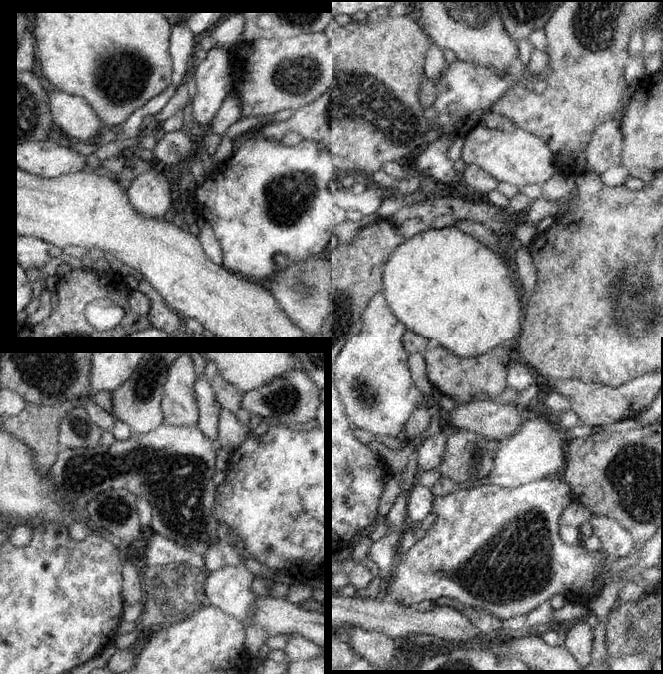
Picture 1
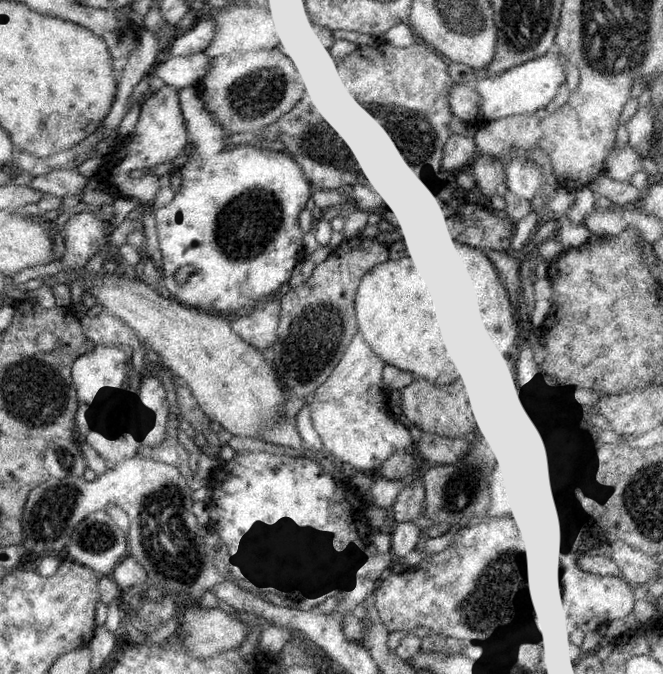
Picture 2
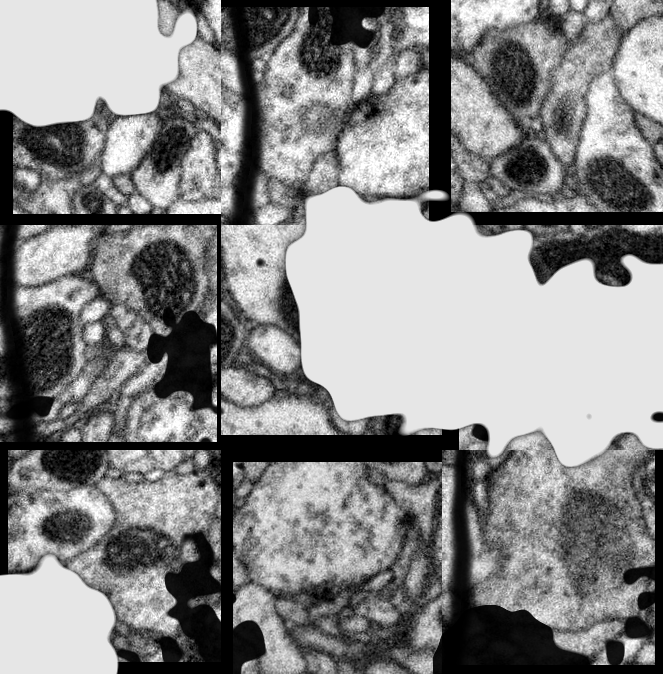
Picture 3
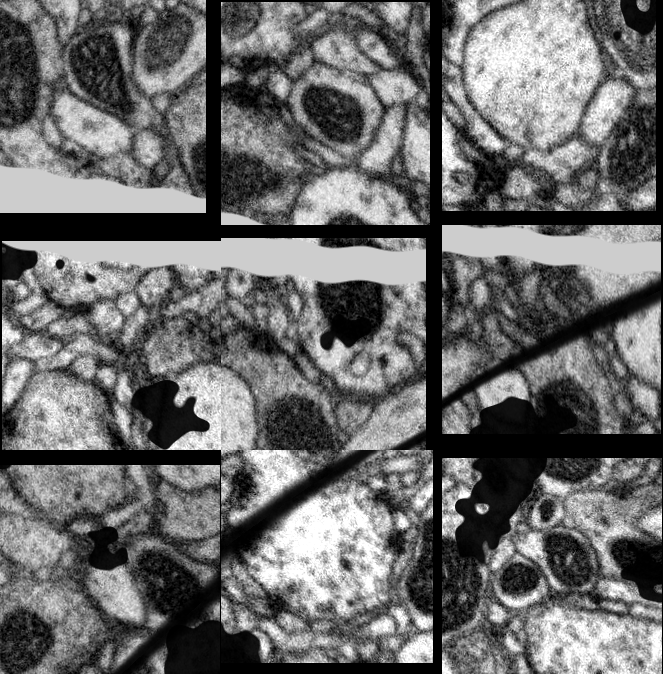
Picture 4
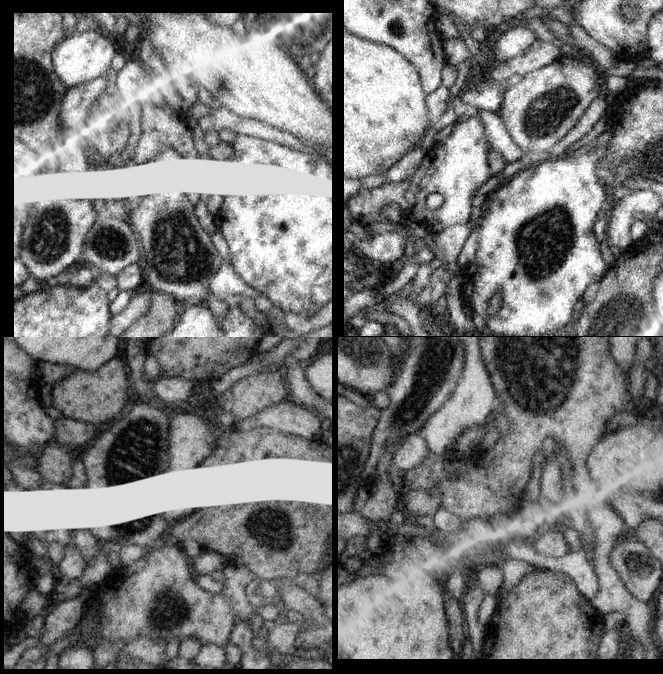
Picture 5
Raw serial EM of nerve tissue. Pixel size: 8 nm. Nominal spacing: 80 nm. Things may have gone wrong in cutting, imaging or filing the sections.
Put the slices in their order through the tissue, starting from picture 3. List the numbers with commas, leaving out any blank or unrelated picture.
3, 1, 2, 4, 5

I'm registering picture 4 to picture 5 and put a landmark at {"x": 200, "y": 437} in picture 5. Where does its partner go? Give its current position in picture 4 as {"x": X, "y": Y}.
{"x": 88, "y": 577}

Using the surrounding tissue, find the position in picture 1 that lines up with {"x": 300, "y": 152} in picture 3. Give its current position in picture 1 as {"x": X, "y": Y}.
{"x": 576, "y": 122}

